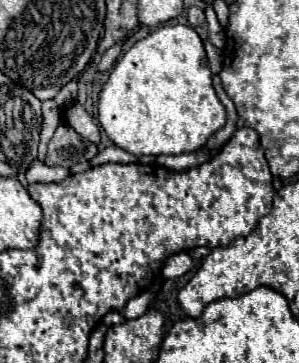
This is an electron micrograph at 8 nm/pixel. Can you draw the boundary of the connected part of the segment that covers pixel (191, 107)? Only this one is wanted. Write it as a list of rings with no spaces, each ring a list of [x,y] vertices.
[[[170,23],[152,31],[148,37],[136,41],[112,67],[108,81],[102,85],[98,97],[98,121],[108,139],[132,153],[142,155],[180,155],[198,151],[206,141],[224,127],[226,109],[212,89],[212,73],[208,67],[204,45],[190,25]]]

